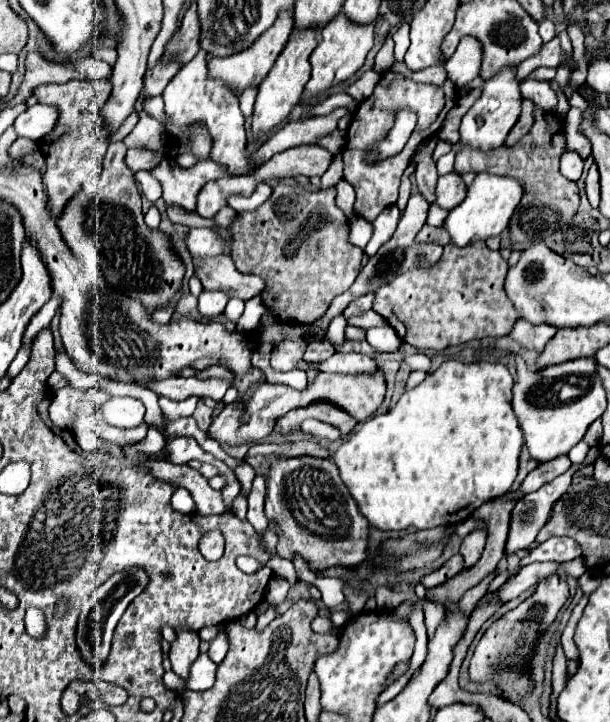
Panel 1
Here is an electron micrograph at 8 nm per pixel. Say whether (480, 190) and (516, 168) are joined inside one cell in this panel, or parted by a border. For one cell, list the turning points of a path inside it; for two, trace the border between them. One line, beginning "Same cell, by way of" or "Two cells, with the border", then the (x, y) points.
Two cells, with the border (477, 175), (487, 172), (493, 175), (507, 176), (515, 178), (522, 185), (522, 199), (518, 204), (517, 211), (510, 218), (507, 229)

